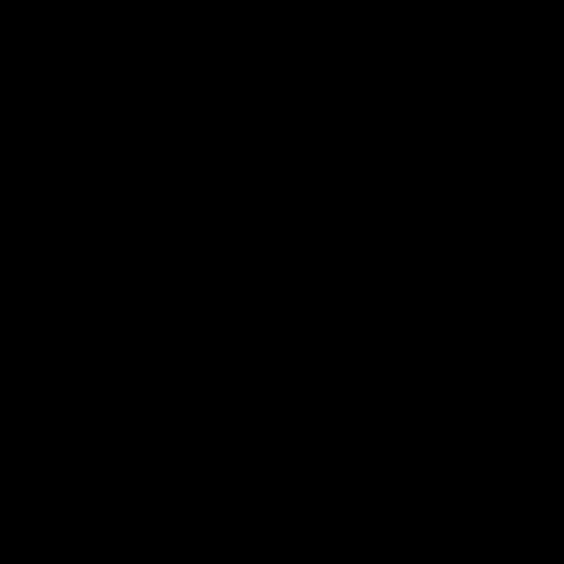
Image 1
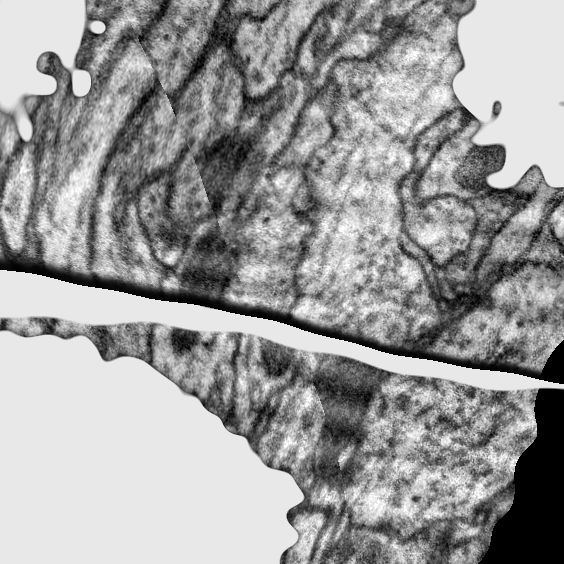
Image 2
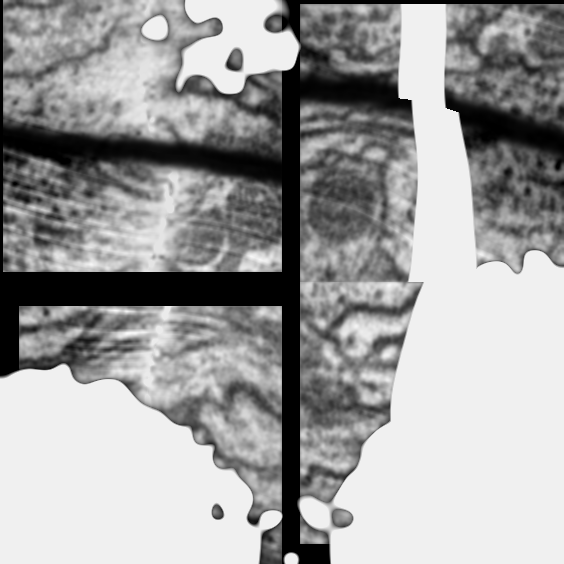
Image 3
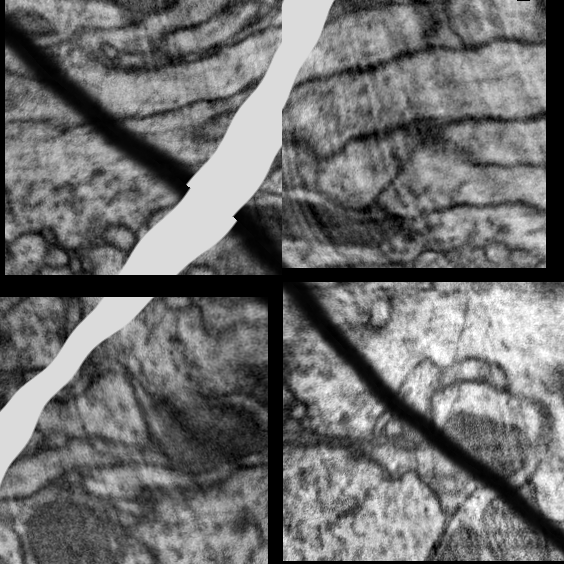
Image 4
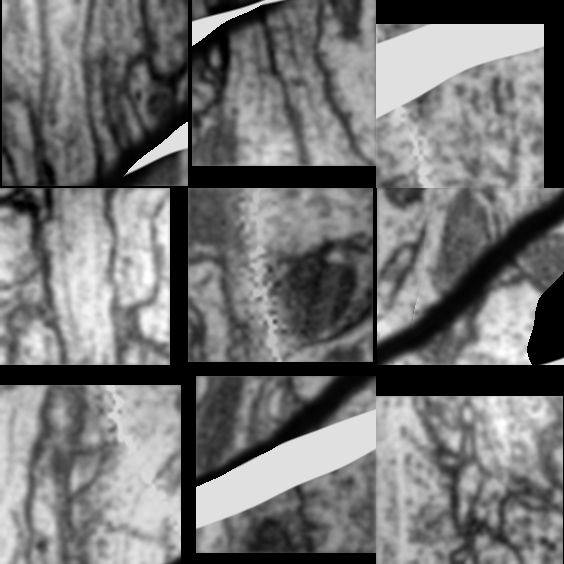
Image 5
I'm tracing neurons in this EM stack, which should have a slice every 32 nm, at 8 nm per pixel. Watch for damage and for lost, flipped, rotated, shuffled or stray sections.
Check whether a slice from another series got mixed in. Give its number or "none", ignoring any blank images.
none

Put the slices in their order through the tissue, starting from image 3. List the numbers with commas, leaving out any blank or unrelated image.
3, 2, 5, 4

